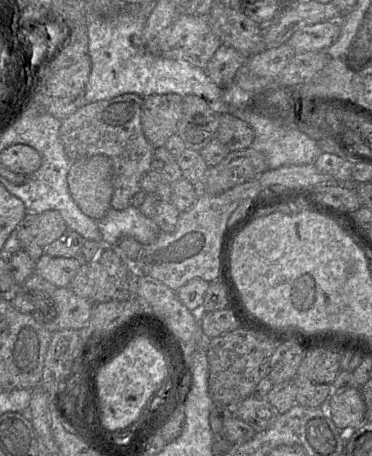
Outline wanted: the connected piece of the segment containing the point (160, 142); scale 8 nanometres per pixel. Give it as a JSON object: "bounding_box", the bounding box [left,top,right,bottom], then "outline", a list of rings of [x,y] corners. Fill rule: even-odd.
{"bounding_box":[142,94,183,148],"outline":[[[158,94],[143,98],[142,128],[154,148],[164,147],[168,138],[177,132],[182,112],[183,97],[179,94]]]}

